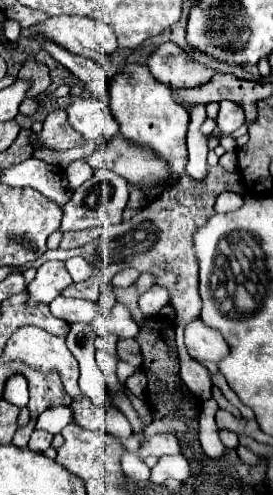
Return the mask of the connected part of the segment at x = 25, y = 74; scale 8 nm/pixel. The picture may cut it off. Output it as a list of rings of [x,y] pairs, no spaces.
[[[26,61],[18,73],[22,79],[32,79],[32,87],[28,91],[28,97],[40,97],[48,85],[50,85],[50,71],[40,61]]]

